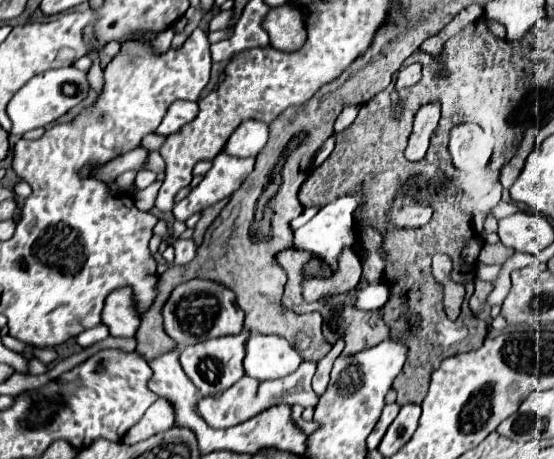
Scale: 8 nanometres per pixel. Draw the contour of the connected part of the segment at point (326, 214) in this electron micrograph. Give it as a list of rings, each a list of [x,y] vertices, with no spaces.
[[[357,191],[357,193],[349,193],[349,195],[343,195],[335,201],[331,201],[329,205],[321,207],[321,211],[311,219],[307,221],[303,227],[299,227],[295,231],[295,247],[297,249],[305,249],[305,251],[313,251],[317,253],[319,257],[327,259],[331,269],[335,271],[335,261],[339,257],[339,253],[343,251],[343,247],[347,245],[355,245],[355,231],[353,231],[353,211],[363,203],[363,193]]]

